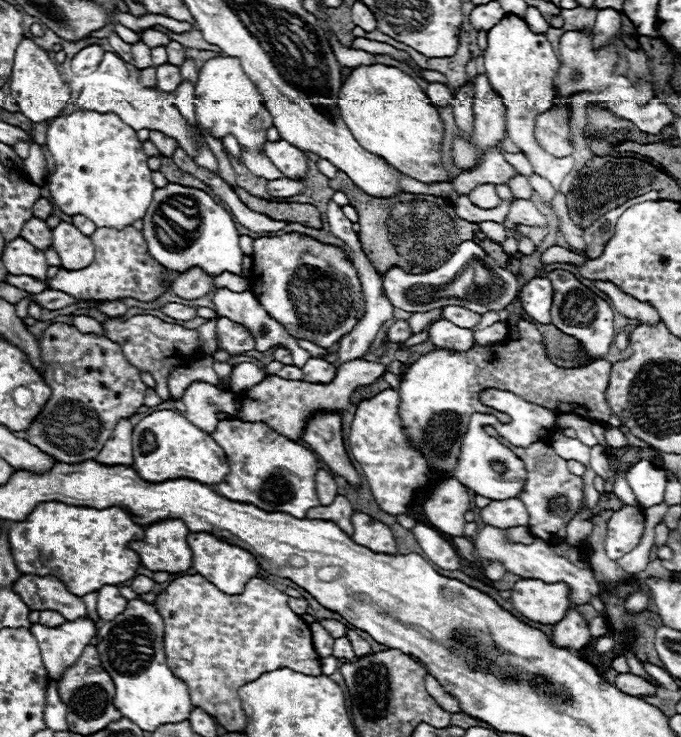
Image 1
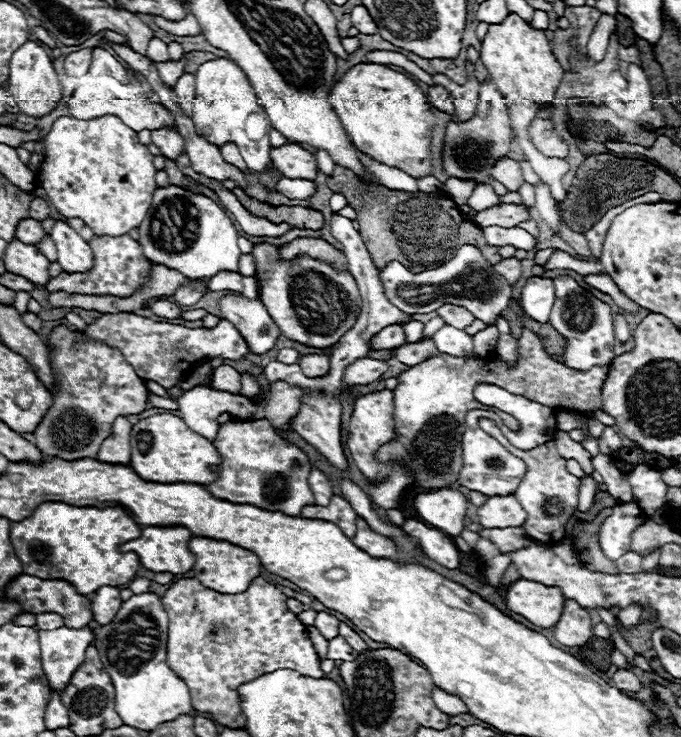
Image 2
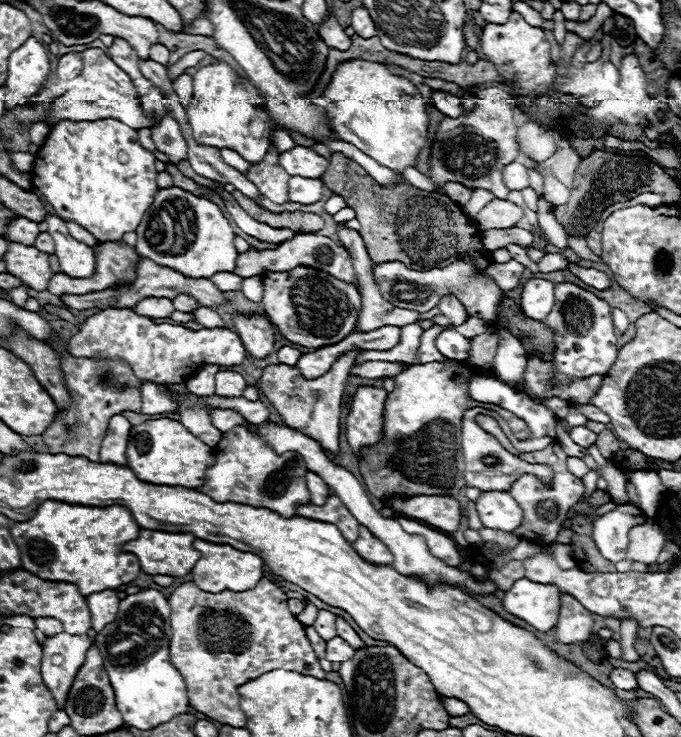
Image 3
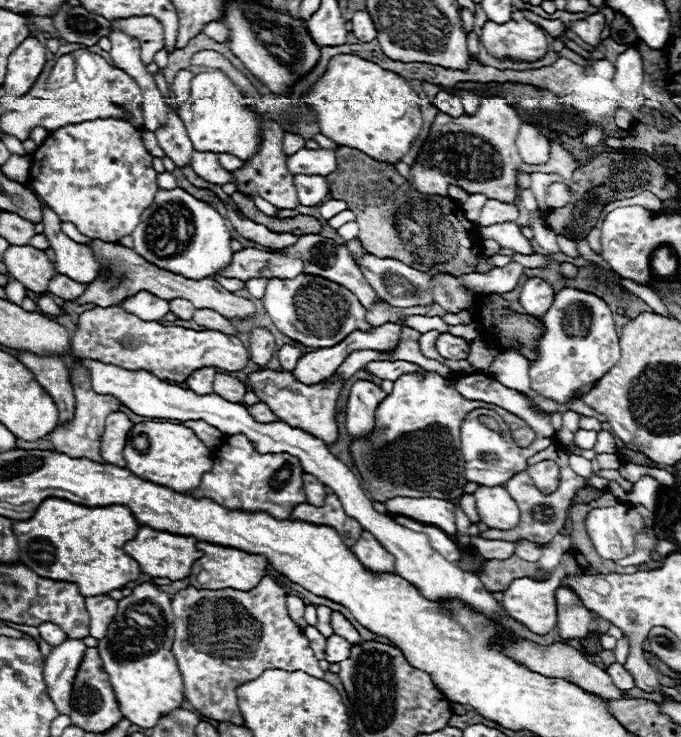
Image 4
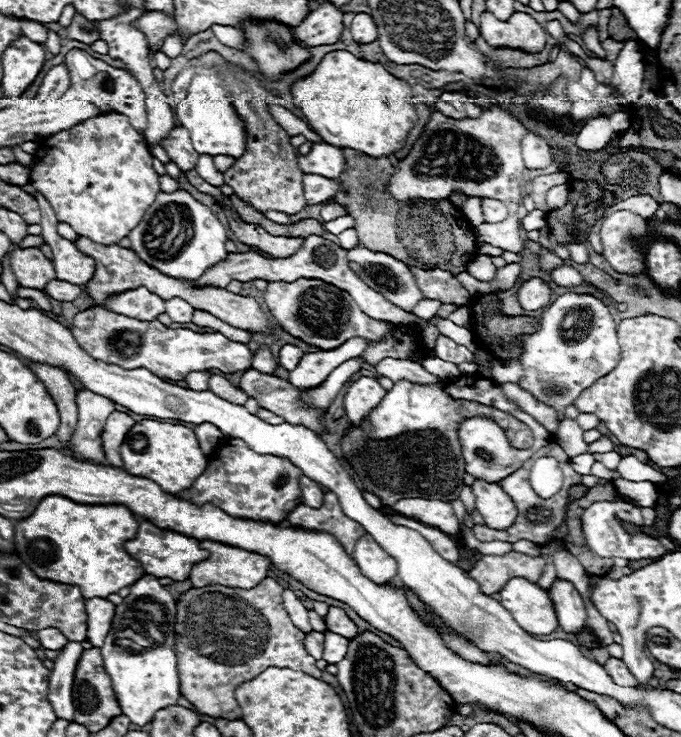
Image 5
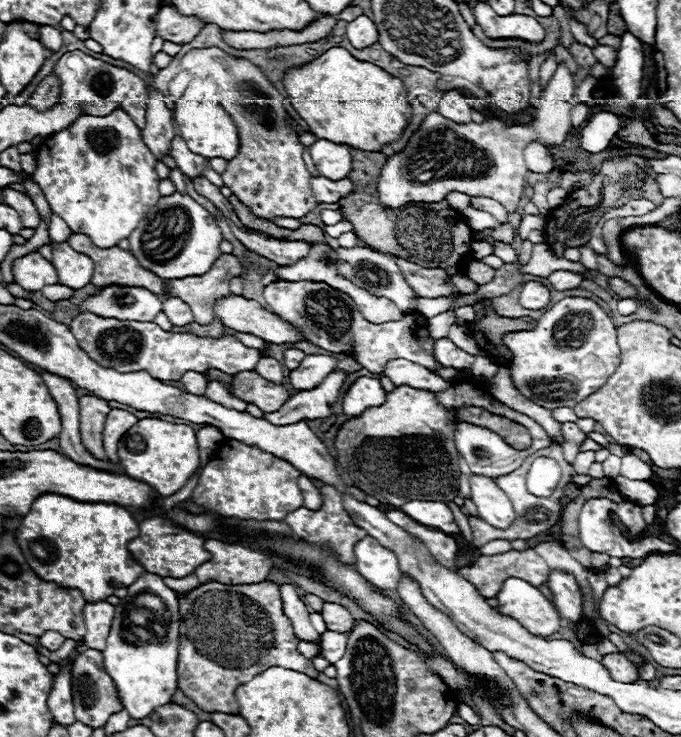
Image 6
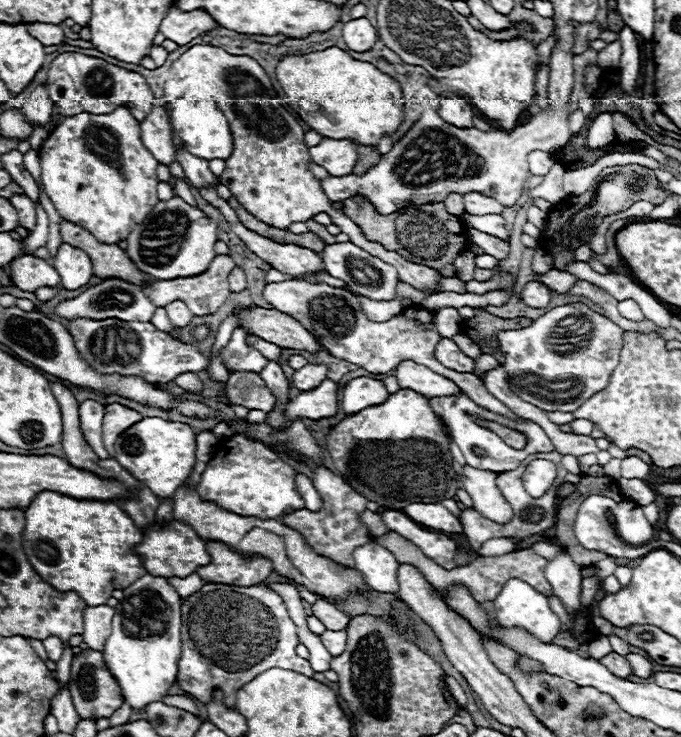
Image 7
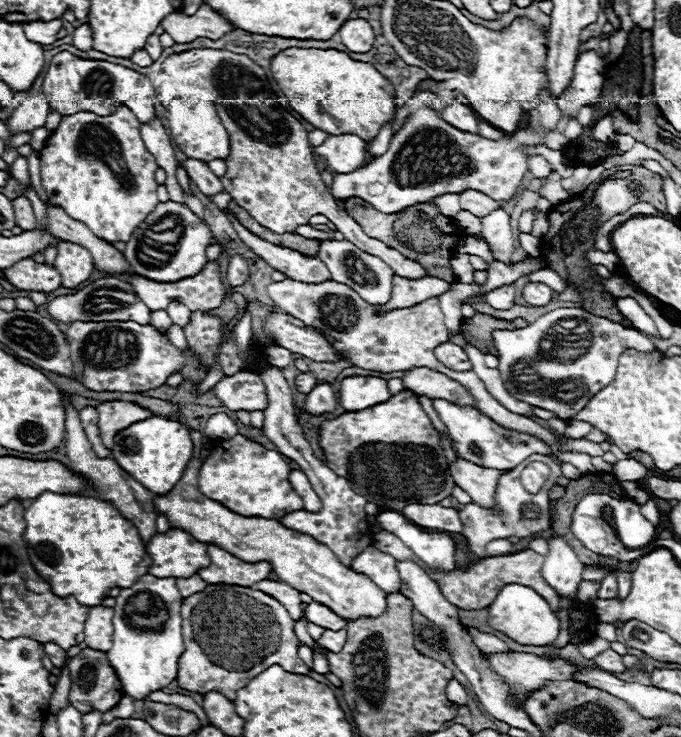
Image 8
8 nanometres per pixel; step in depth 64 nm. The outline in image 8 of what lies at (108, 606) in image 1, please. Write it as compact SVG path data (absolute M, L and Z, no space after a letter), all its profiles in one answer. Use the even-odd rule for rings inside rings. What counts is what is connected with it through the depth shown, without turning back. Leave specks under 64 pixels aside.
M92 606L88 620L84 624L84 642L100 652L108 652L112 646L112 608L106 606Z

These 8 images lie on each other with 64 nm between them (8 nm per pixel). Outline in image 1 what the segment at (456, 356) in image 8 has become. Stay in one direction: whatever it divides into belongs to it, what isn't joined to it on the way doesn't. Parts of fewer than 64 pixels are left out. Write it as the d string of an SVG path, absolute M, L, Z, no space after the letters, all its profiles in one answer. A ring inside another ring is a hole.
M438 320L430 324L430 340L436 348L452 350L452 352L466 352L474 344L472 330L458 328L448 320Z

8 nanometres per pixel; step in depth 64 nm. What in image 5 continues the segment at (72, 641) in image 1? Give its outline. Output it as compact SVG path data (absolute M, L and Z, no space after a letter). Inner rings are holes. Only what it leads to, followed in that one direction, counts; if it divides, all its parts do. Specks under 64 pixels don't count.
M68 642L64 646L64 652L54 662L54 670L50 674L50 688L48 688L48 702L56 714L56 718L74 720L74 704L72 704L72 684L74 684L74 672L76 664L82 654L80 642Z

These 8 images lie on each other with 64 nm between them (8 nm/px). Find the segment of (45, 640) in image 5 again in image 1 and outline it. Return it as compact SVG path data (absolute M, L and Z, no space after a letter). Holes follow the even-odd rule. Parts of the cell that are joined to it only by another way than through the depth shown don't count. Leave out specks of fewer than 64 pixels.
M52 610L40 612L40 620L38 620L38 624L48 626L48 628L56 628L56 626L60 626L60 624L64 624L64 622L66 622L66 620L64 620L58 612L52 612Z

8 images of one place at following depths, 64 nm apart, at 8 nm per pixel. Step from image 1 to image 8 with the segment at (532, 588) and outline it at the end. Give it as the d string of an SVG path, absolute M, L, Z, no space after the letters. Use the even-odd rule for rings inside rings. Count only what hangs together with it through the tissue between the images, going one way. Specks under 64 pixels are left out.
M508 584L502 588L502 592L488 608L488 624L496 632L522 646L550 646L560 632L560 620L550 610L548 602L536 590L522 584Z

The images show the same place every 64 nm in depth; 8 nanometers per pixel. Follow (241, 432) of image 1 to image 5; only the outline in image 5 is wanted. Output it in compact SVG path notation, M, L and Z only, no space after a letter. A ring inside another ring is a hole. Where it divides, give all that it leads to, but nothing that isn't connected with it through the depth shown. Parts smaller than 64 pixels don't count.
M230 438L224 440L214 458L210 458L208 468L198 476L198 480L194 480L192 490L184 494L184 500L196 506L214 504L236 518L268 520L278 524L284 522L286 516L302 504L300 476L300 468L296 468L290 460L272 454L256 454L244 444L244 440Z

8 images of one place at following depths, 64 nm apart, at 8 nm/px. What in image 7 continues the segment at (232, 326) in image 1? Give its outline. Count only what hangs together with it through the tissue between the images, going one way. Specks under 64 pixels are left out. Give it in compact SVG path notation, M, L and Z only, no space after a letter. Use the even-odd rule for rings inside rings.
M72 320L68 332L74 340L76 352L84 362L100 374L138 376L150 384L166 384L184 372L198 372L210 364L194 344L174 340L168 332L158 330L150 322L124 320ZM236 328L232 338L230 338L230 344L226 348L222 348L220 356L226 364L226 368L230 372L262 372L262 368L268 364L268 360L252 346L248 346L246 338L248 338L248 330L244 328Z

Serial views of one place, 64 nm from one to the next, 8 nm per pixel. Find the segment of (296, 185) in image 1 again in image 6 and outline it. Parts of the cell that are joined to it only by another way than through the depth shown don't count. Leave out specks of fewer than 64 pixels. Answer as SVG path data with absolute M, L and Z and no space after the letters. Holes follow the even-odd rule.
M312 176L312 190L320 202L338 202L340 198L348 196L354 190L354 182L350 178L330 180L330 178L314 178Z

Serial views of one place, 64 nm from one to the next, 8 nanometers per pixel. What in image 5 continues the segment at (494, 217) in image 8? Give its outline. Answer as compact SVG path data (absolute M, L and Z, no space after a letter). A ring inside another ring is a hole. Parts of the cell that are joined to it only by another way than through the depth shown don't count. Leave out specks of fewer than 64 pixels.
M468 198L466 204L462 206L462 212L464 212L464 216L468 216L468 222L470 222L472 226L480 226L480 224L486 222L478 198Z

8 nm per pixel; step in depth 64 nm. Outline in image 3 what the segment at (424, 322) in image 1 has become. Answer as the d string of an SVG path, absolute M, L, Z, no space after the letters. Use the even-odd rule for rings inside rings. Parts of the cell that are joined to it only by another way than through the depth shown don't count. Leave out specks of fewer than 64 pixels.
M408 324L402 326L402 336L400 336L400 344L396 344L396 348L392 350L364 350L360 354L356 354L354 358L354 366L362 364L364 360L396 360L396 362L406 362L406 364L422 364L416 350L420 344L420 336L422 336L422 328L418 324Z

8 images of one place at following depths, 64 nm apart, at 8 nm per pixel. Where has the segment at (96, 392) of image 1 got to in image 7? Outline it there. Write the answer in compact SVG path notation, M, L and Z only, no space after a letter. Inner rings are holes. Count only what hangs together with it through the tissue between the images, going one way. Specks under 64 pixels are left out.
M86 400L80 404L80 426L86 442L94 448L98 458L110 458L104 444L102 444L102 416L104 416L104 406Z

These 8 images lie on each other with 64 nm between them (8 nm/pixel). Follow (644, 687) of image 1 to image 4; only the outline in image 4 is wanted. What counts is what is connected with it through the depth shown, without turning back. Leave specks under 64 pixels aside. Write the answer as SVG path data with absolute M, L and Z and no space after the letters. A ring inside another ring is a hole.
M614 662L614 664L610 664L608 668L606 668L606 672L612 676L612 682L618 686L618 688L624 688L624 690L630 690L630 688L634 688L636 684L634 684L634 678L632 678L632 674L622 666L622 664L618 664L618 662Z

